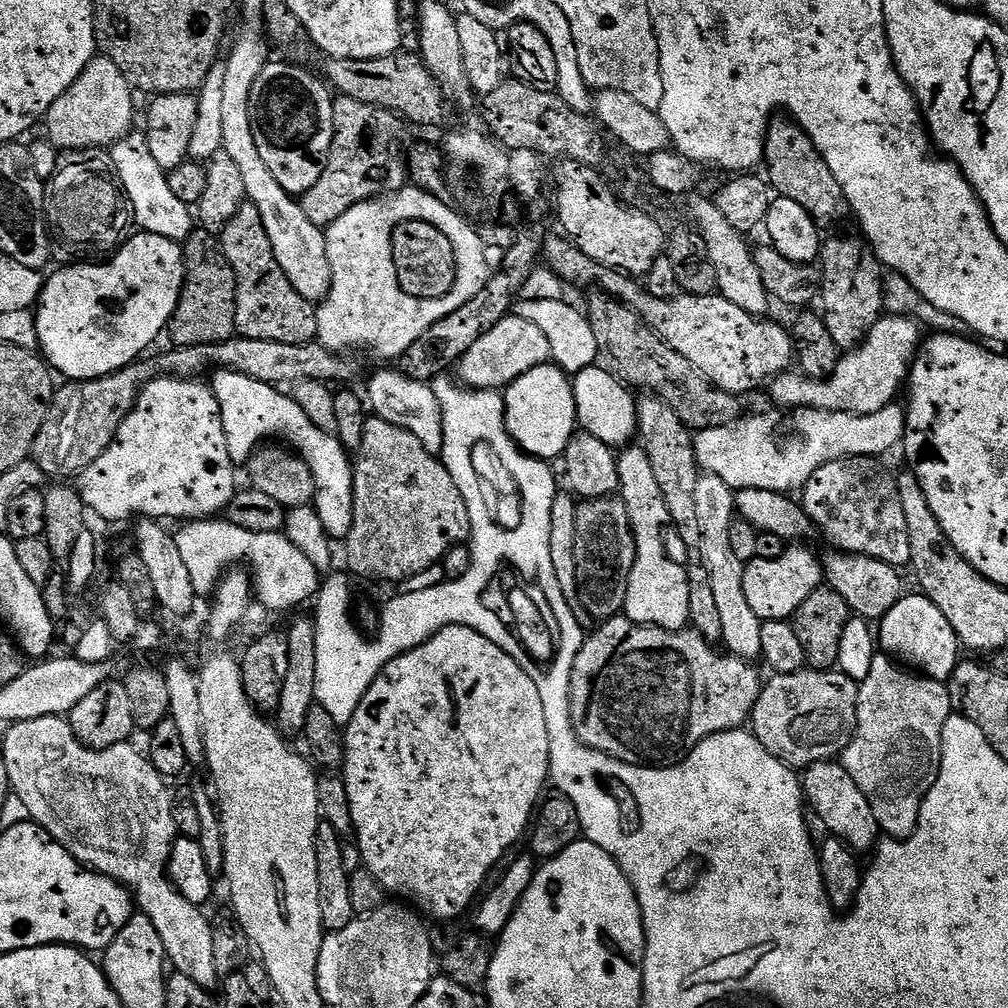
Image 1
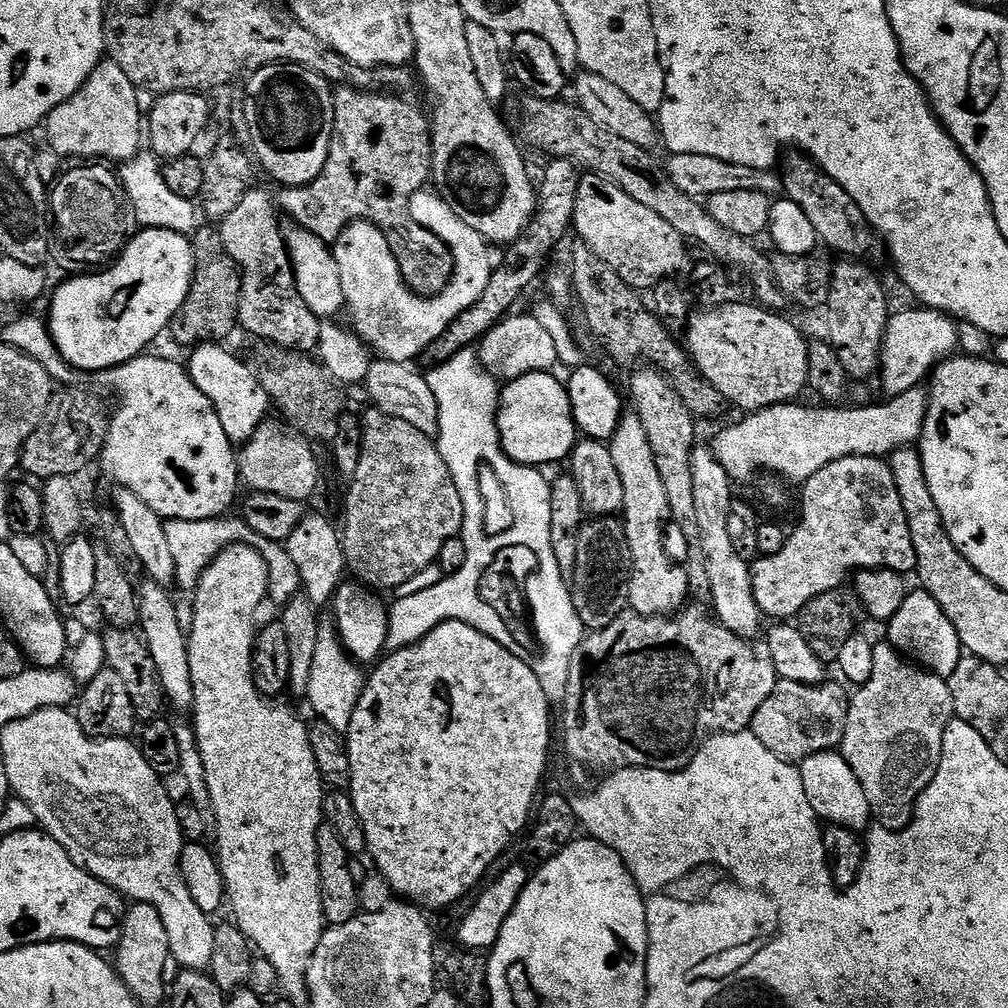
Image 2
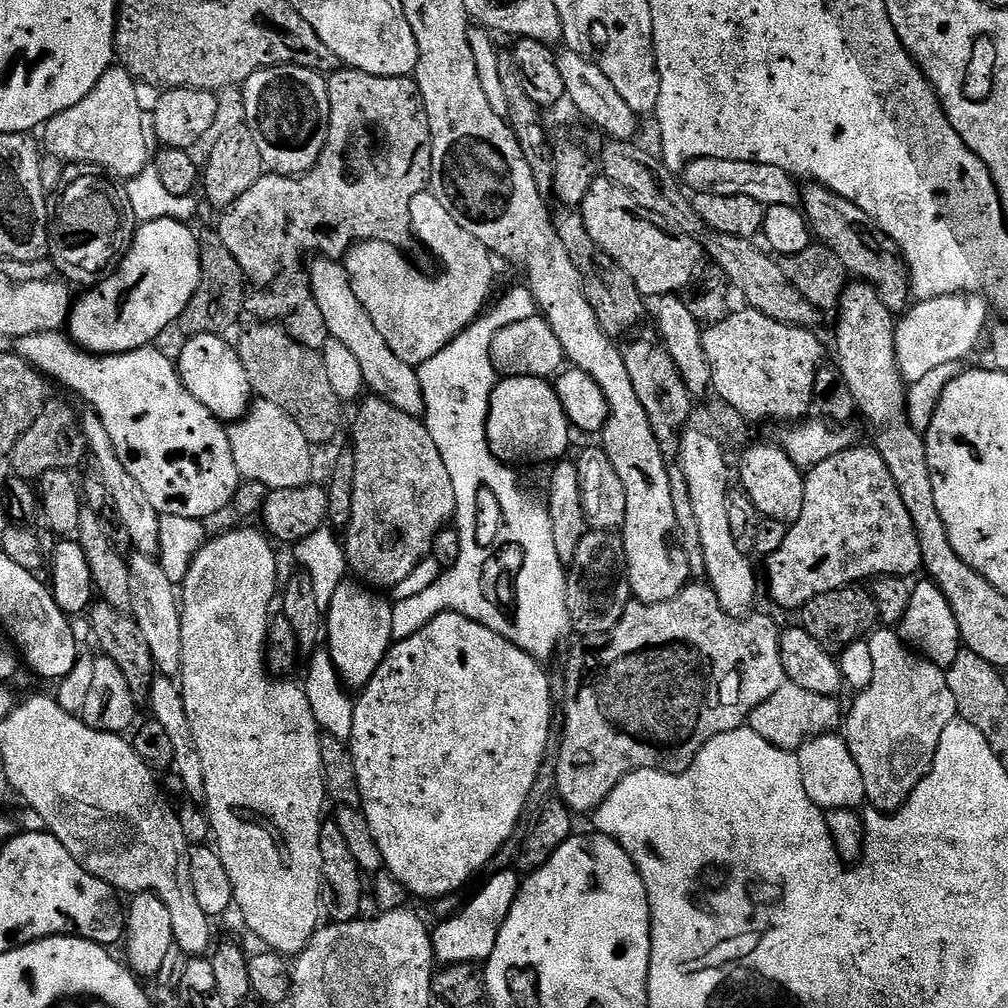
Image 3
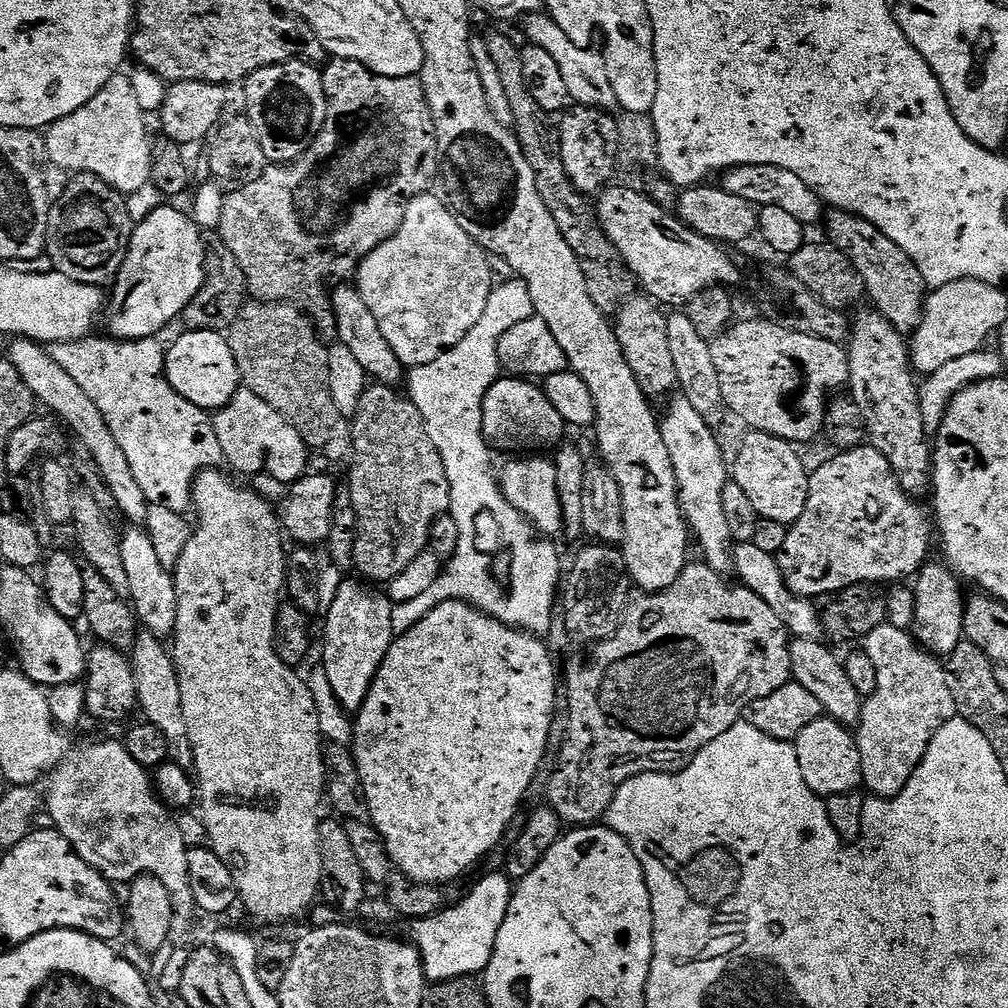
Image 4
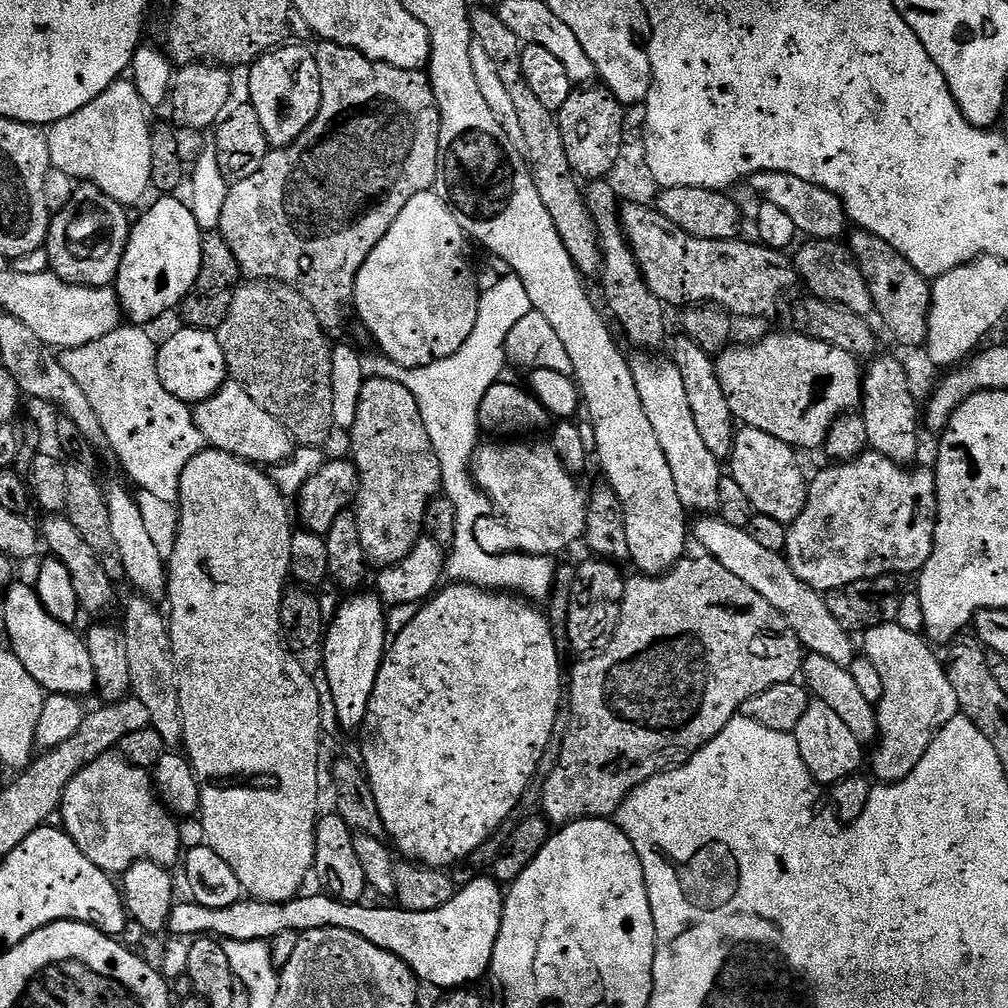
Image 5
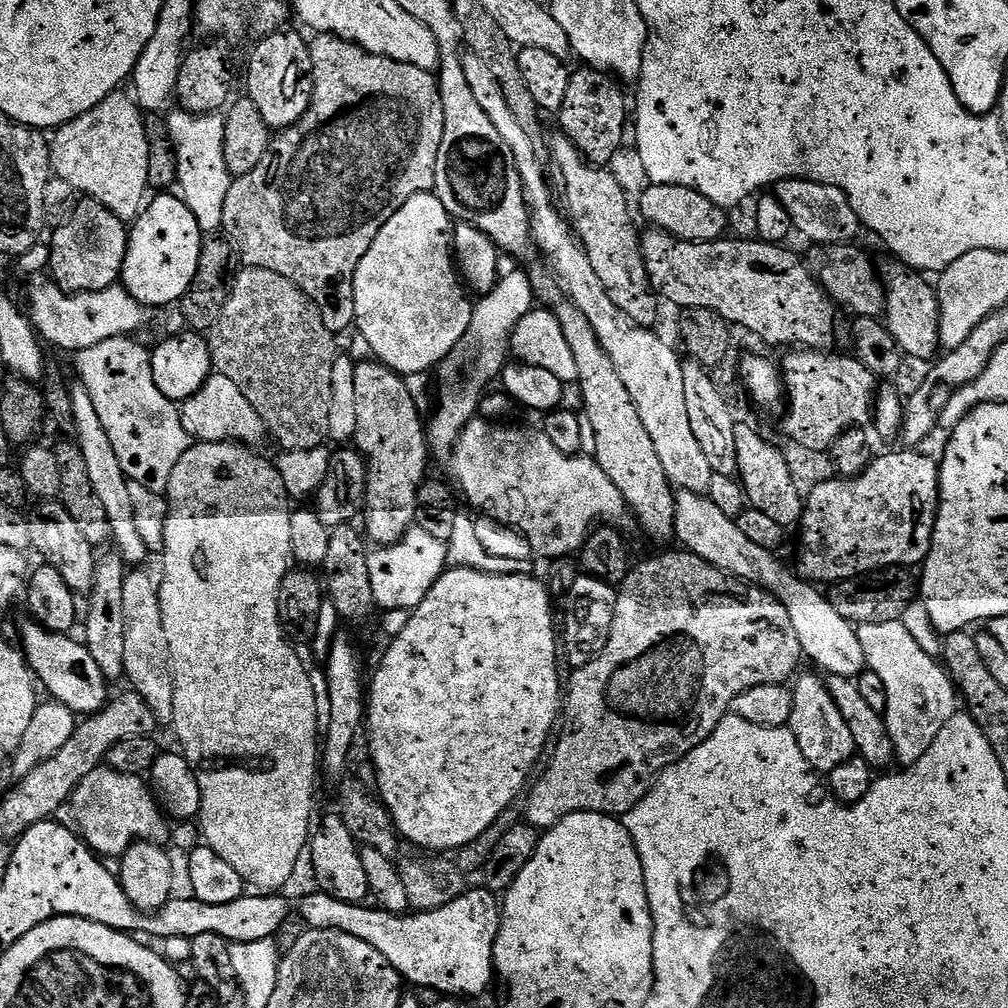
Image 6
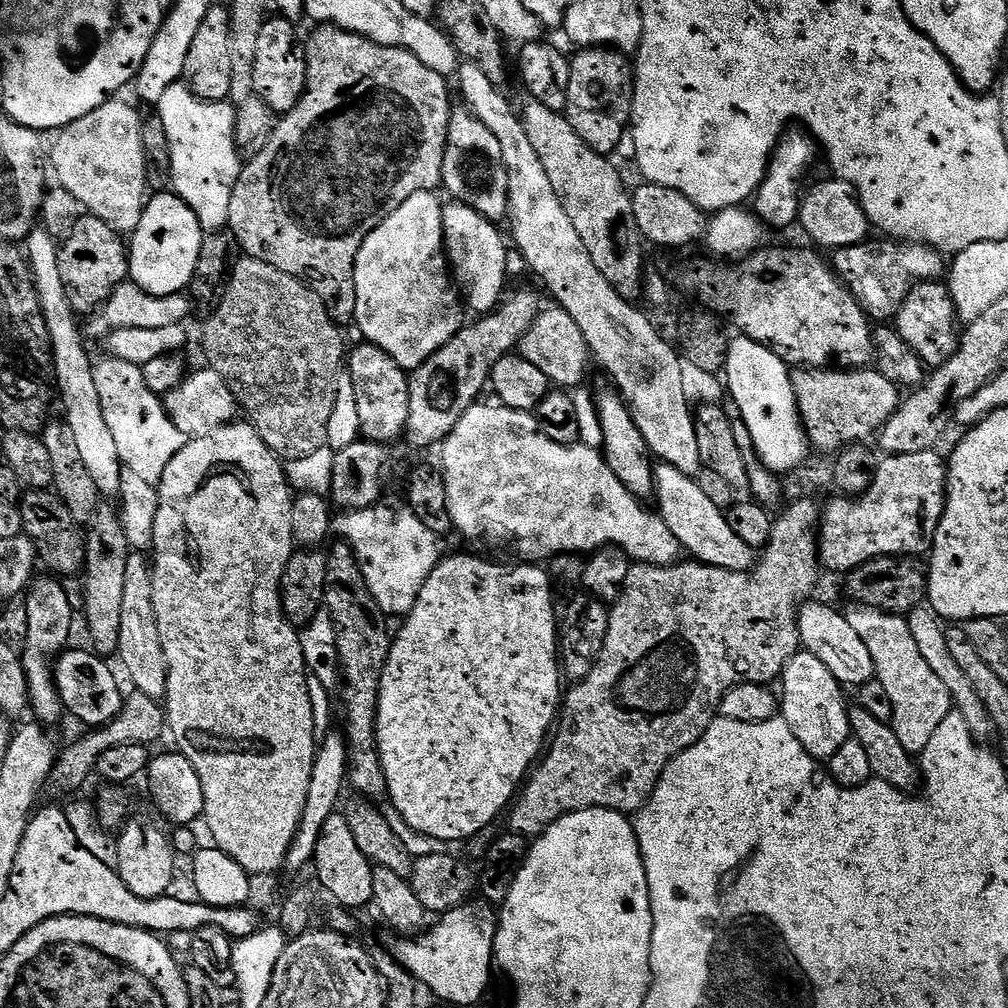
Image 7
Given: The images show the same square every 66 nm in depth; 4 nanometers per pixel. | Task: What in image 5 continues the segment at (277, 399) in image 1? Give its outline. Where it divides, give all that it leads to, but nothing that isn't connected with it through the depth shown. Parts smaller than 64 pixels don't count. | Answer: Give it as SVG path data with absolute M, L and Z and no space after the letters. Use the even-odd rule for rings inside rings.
M180 326L165 344L157 347L156 369L160 383L166 386L166 390L189 406L209 400L229 379L226 354L222 354L219 335L207 328Z

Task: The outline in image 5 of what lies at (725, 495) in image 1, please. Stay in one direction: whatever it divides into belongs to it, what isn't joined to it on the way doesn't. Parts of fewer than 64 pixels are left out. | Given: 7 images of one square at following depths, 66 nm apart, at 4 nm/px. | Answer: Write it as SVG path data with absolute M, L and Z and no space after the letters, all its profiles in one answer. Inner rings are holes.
M636 354L632 356L632 374L638 386L638 398L642 398L642 406L646 410L646 418L650 418L650 426L654 426L654 434L666 454L666 462L670 462L670 471L674 473L674 487L678 490L678 498L682 498L682 506L692 514L712 514L719 506L719 480L722 477L721 461L710 452L698 432L694 422L694 411L686 398L685 383L678 372L678 366L671 359L656 361L652 354Z

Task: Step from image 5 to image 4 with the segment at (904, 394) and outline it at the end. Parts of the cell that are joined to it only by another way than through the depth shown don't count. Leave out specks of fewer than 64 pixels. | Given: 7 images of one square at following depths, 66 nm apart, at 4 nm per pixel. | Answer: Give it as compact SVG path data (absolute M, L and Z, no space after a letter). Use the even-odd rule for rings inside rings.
M867 311L854 316L850 324L846 341L850 374L846 388L852 400L858 402L858 410L862 410L871 447L877 448L882 458L890 462L905 494L920 498L924 491L932 488L934 448L929 433L924 431L920 390L910 359L910 344L902 333L890 326L881 312Z

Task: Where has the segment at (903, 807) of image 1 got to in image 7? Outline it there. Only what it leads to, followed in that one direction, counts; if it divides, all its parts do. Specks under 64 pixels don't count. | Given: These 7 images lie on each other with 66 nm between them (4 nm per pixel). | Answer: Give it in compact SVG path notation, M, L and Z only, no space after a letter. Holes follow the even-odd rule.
M856 606L853 609L853 612L847 613L848 621L850 626L854 626L858 638L862 638L862 642L866 642L866 650L870 650L870 658L874 658L875 679L880 680L882 686L886 686L886 690L890 694L890 702L894 706L891 726L894 734L898 734L898 742L902 742L902 746L906 746L906 750L910 753L927 753L930 749L930 738L934 738L938 726L942 726L948 713L953 711L952 696L946 690L946 686L942 686L942 678L938 678L938 674L934 674L934 670L930 670L926 658L922 658L918 645L910 636L910 626L905 617L891 616L889 612L879 612L877 608Z

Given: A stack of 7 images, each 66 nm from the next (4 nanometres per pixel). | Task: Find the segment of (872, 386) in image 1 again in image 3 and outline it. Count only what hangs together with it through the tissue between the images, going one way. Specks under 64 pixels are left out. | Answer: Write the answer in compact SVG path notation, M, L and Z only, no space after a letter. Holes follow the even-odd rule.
M961 294L930 298L913 303L896 326L896 357L902 378L909 384L938 370L946 362L964 362L976 348L980 335L989 327L990 309L983 296Z

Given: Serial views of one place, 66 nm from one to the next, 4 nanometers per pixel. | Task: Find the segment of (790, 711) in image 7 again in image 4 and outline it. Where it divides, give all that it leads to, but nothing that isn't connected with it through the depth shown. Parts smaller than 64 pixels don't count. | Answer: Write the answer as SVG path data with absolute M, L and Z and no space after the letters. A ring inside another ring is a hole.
M825 714L819 720L810 722L810 726L796 736L794 743L798 766L802 766L802 778L806 778L806 786L810 786L817 796L827 798L855 792L863 785L862 754L858 754L855 735L840 721Z

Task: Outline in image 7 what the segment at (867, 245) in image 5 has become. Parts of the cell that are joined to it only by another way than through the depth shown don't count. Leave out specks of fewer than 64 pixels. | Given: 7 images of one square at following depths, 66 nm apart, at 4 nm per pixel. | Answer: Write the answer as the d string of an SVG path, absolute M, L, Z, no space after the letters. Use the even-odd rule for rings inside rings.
M935 279L916 283L902 302L901 310L894 319L894 327L906 346L910 346L910 350L914 350L929 369L942 366L942 362L950 362L960 345L961 329L947 283Z

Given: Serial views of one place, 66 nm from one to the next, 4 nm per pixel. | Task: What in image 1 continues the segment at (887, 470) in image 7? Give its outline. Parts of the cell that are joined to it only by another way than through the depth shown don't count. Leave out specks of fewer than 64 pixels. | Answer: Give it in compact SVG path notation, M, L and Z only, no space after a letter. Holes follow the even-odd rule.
M852 456L848 460L826 462L822 470L814 470L810 482L802 489L802 507L817 529L824 531L833 549L850 552L853 556L869 556L891 564L900 570L911 565L910 534L906 534L906 517L902 511L902 498L898 494L896 476L883 468L879 459L871 456ZM788 546L773 560L754 559L744 566L742 590L750 610L758 614L761 622L766 620L788 620L795 616L798 606L814 594L826 580L821 561L808 546Z

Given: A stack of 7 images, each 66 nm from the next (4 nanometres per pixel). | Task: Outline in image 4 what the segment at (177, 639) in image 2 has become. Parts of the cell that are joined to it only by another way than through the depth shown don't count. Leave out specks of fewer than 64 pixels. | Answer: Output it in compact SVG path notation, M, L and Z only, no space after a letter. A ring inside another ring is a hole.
M132 526L128 533L120 536L122 563L126 569L126 578L130 582L127 599L130 601L136 619L152 635L168 638L176 631L178 618L178 594L176 593L175 575L162 566L158 553L154 551L154 542L143 527Z

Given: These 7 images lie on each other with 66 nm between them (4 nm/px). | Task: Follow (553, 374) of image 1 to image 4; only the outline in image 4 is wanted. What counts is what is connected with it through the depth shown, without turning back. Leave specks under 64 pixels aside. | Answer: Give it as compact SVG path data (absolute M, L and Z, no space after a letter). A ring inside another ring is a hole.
M497 378L484 395L482 430L489 449L512 452L508 454L532 454L544 450L540 448L551 449L565 439L566 425L562 414L554 410L554 402L550 402L543 387L536 385L535 388L532 384L535 383L524 378Z

